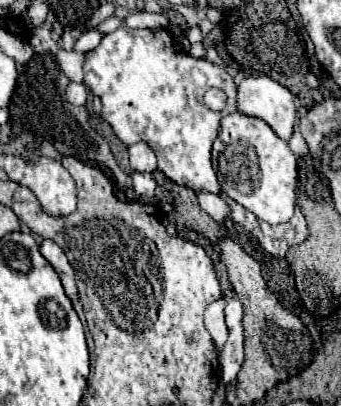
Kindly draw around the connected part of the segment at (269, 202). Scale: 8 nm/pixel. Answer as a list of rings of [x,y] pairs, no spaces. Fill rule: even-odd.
[[[233,112],[223,118],[221,134],[213,144],[213,168],[219,178],[221,192],[251,210],[259,220],[281,224],[293,216],[297,156],[261,118],[245,116],[241,112]]]

